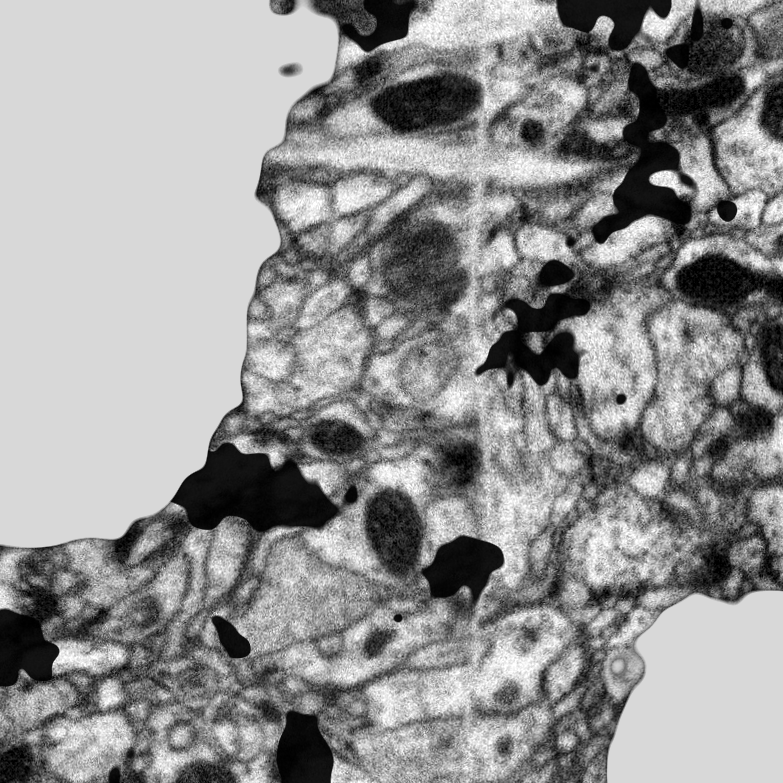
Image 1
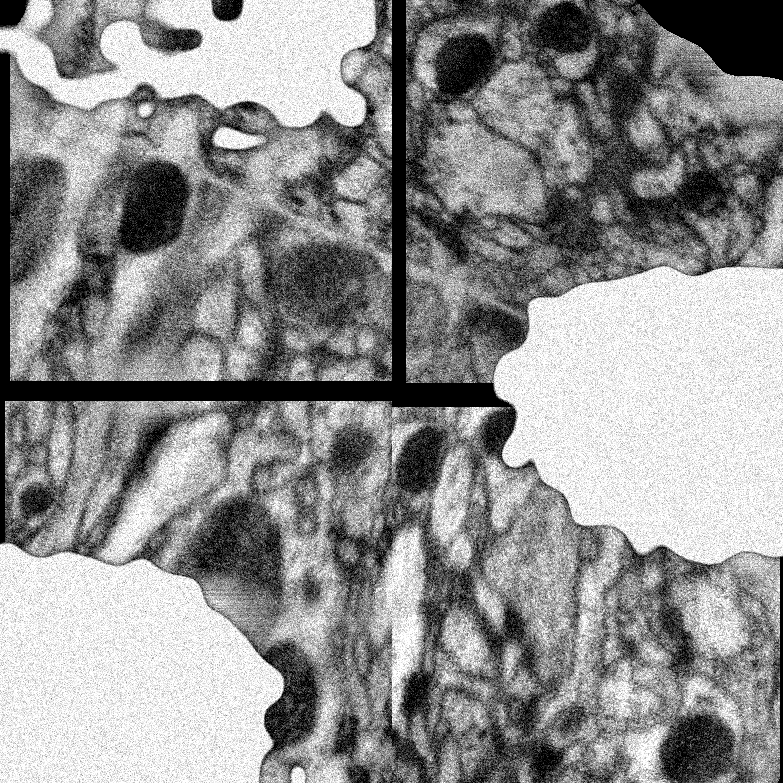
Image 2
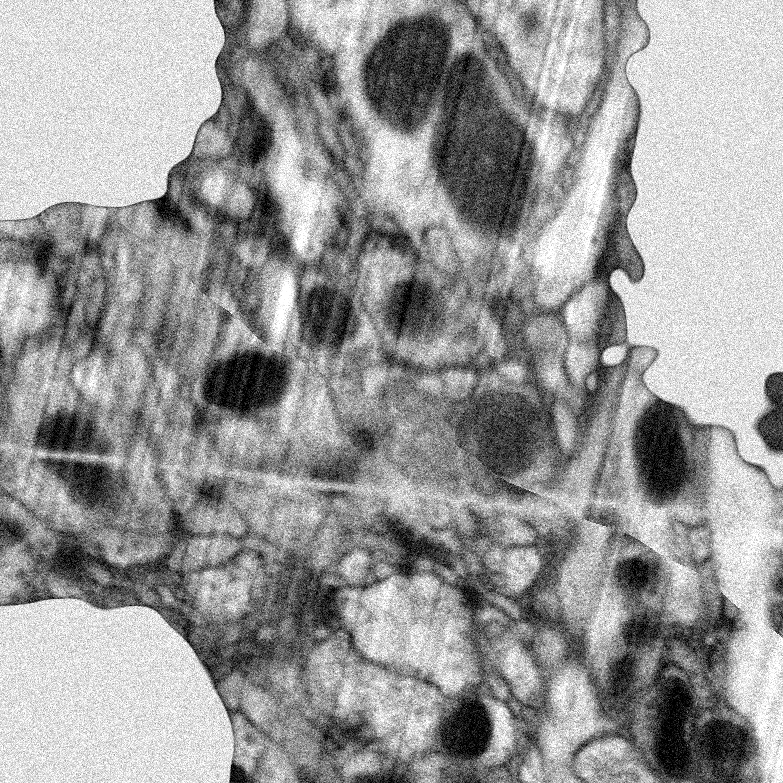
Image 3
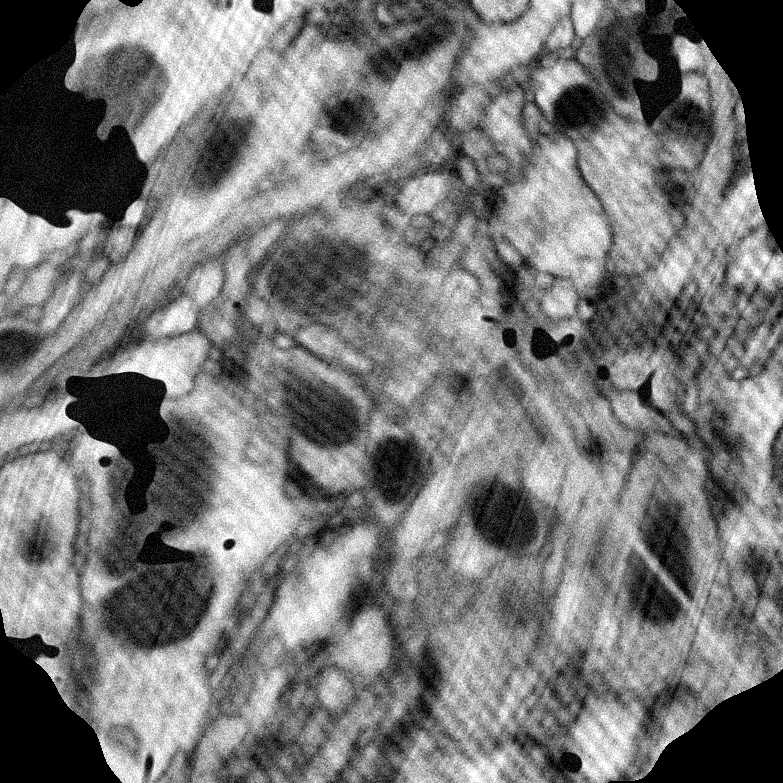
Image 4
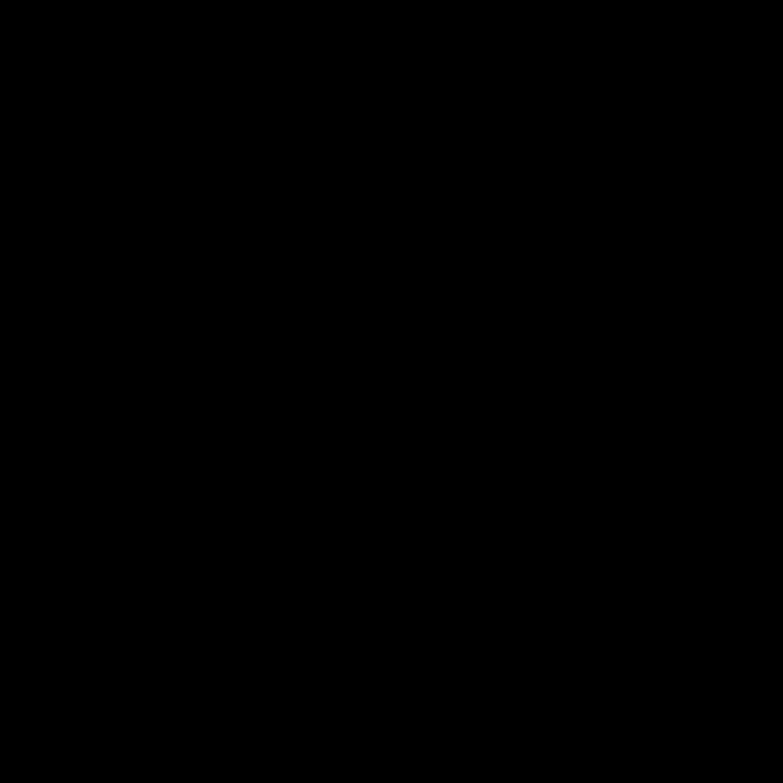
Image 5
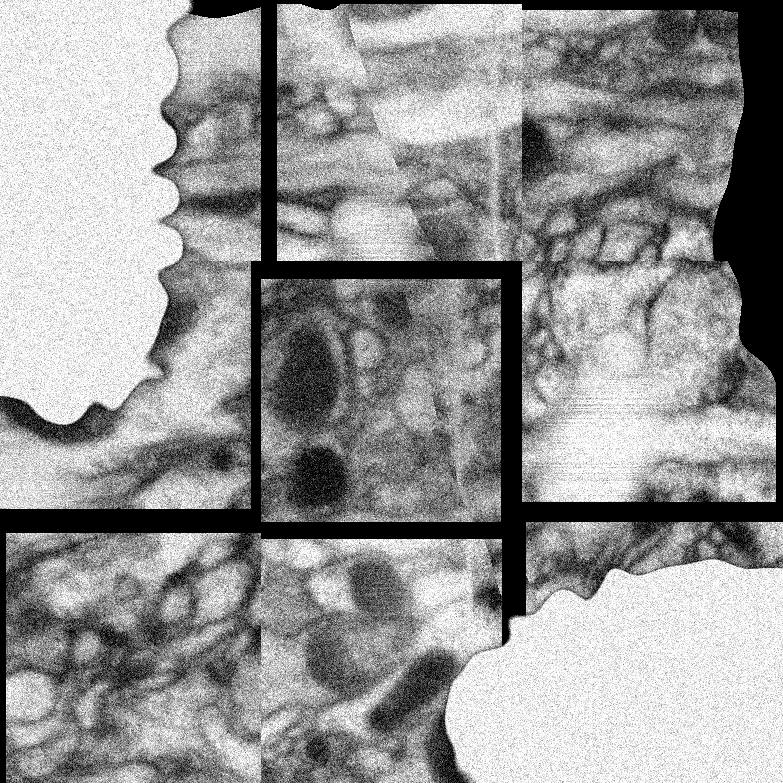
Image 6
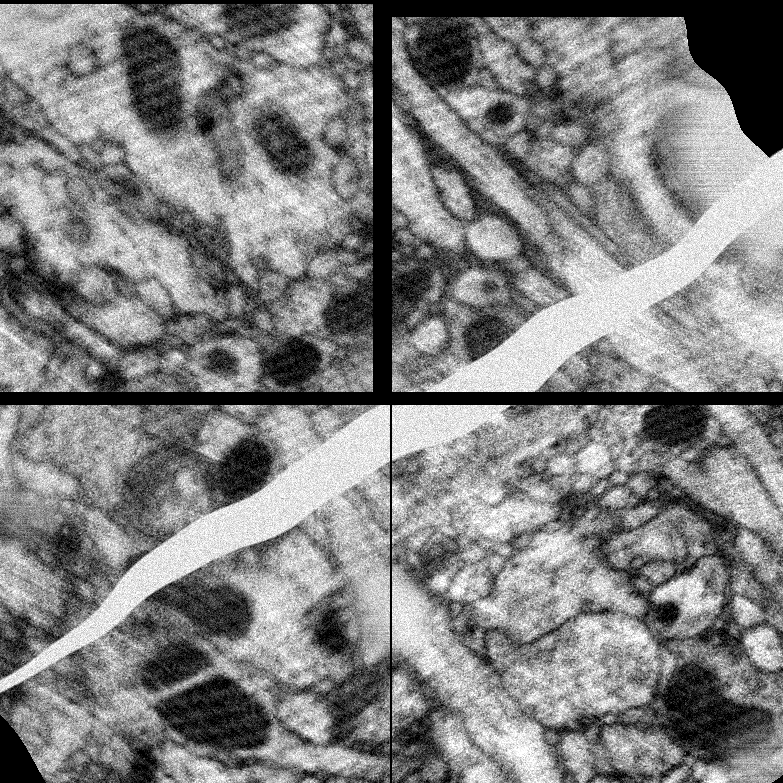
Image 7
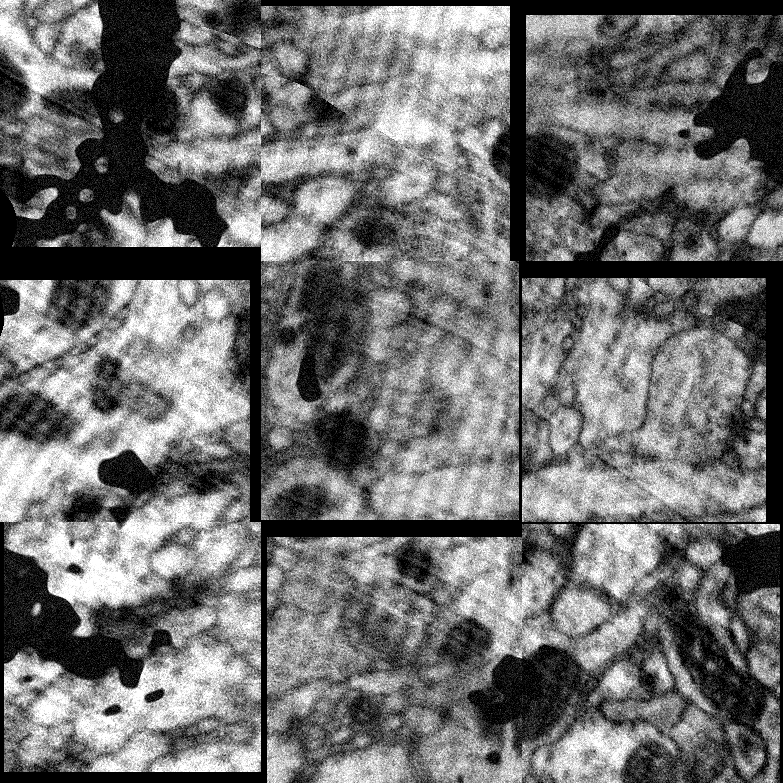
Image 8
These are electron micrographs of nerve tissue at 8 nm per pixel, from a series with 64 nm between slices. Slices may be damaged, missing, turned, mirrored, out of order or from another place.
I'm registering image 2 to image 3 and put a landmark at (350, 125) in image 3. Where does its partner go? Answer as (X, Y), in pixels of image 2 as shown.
(342, 674)

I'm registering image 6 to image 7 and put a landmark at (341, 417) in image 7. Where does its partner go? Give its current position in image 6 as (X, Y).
(388, 481)

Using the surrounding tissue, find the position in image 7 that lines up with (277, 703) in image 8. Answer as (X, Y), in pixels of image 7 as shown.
(33, 457)

